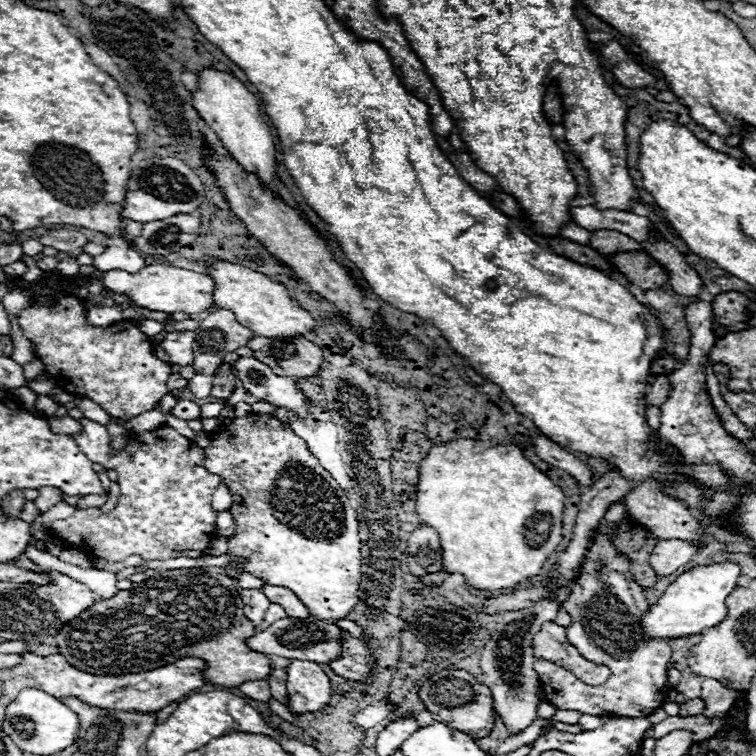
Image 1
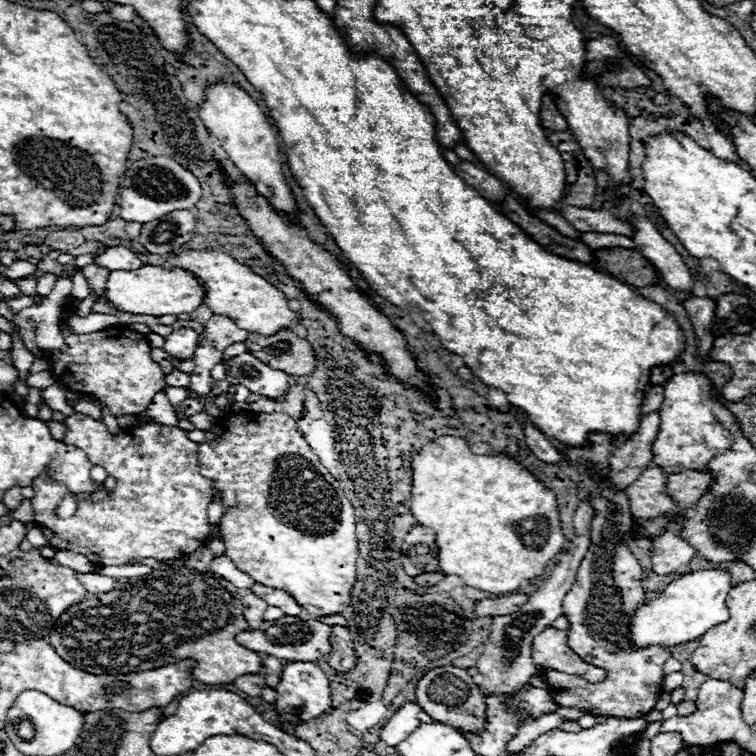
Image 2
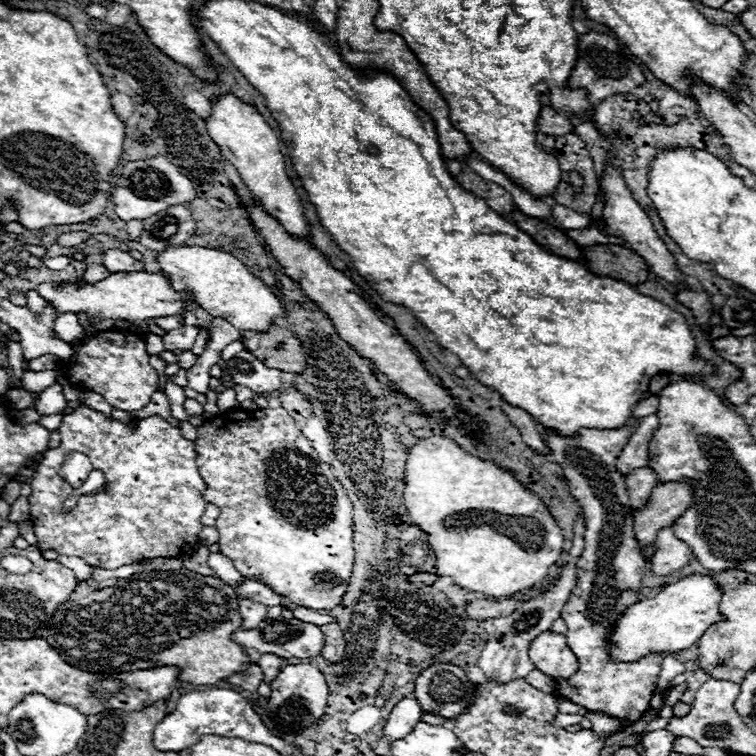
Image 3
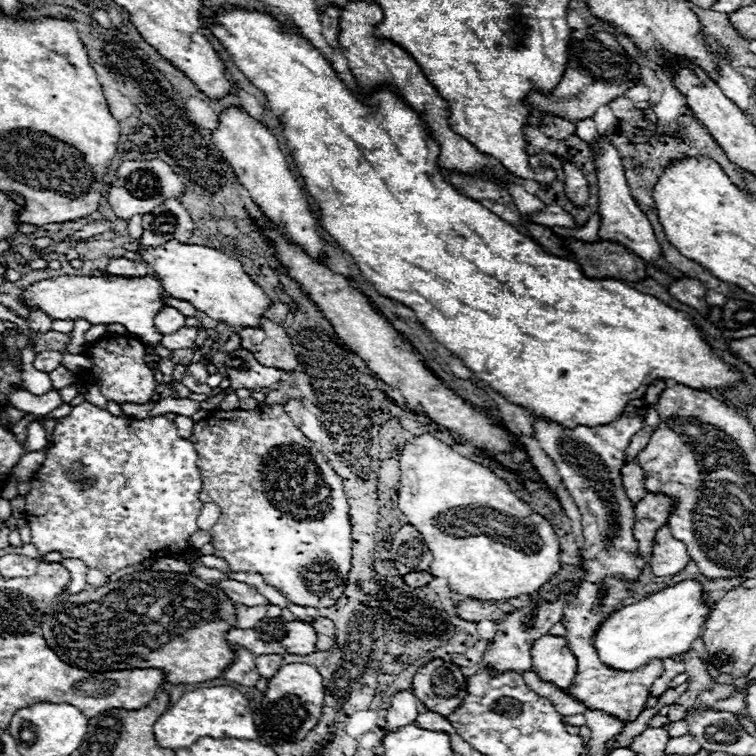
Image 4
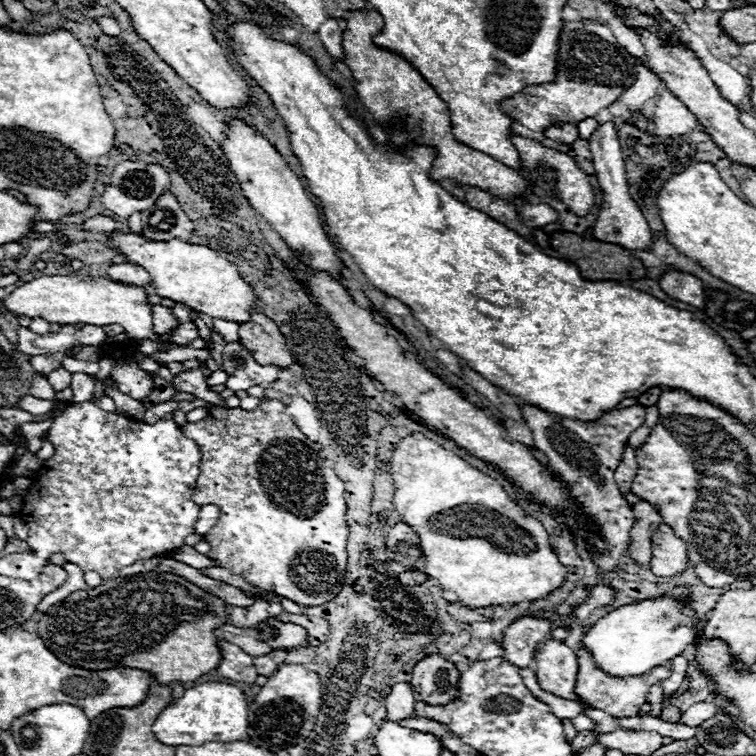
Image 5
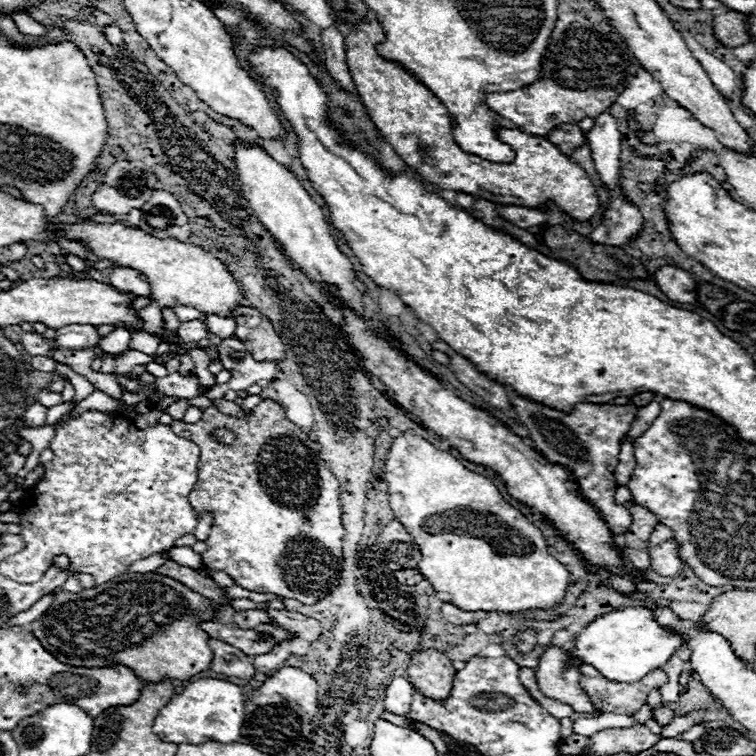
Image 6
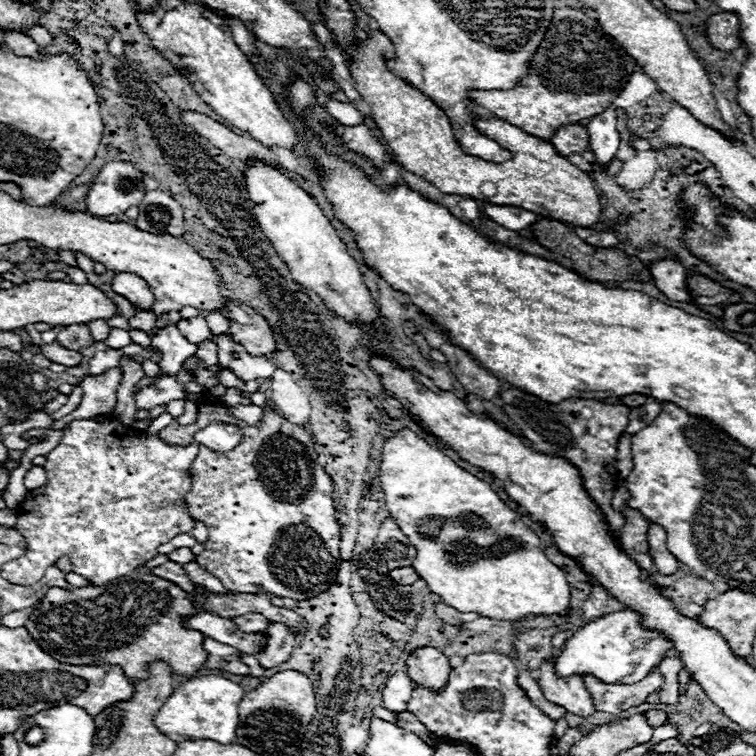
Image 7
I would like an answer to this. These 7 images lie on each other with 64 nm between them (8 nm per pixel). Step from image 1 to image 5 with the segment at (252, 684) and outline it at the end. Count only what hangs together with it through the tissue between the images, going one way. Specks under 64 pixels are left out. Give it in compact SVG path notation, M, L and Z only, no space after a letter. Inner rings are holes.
M218 640L216 642L220 652L222 652L222 660L216 668L216 674L218 676L224 676L224 678L230 678L230 680L238 680L238 682L248 682L248 684L254 684L258 672L252 664L252 656L246 654L244 650L240 650L238 646L230 644L230 642L224 642L224 640Z

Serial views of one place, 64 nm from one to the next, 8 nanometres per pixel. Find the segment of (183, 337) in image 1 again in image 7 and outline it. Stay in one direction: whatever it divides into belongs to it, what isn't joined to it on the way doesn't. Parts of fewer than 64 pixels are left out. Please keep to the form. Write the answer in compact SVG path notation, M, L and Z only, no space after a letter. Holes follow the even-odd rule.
M202 316L188 318L188 320L182 318L176 326L182 332L182 336L192 344L198 344L198 342L204 342L204 340L210 338L210 328L208 328L208 324L206 324L206 320Z

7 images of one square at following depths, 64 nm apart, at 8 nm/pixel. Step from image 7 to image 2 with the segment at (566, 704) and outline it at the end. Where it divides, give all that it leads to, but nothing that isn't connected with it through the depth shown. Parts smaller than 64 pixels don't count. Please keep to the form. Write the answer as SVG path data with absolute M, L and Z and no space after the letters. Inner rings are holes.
M548 626L532 642L532 658L536 666L558 670L564 674L586 674L592 680L602 680L604 670L590 666L580 660L580 656L566 644L566 632Z

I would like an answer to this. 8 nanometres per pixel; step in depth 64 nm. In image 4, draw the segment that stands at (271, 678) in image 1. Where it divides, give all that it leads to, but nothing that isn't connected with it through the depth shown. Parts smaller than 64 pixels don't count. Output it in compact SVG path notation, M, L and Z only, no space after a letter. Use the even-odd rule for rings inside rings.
M280 654L258 656L258 658L256 658L256 666L258 666L260 676L262 676L262 678L272 678L272 676L278 672L278 668L282 666L282 660L284 660L284 656L280 656Z

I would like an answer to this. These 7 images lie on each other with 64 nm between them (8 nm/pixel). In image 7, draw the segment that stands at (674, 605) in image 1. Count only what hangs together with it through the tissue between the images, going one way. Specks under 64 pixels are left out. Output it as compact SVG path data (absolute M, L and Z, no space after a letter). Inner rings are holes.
M632 610L612 612L594 622L588 622L576 634L572 634L562 646L560 656L556 656L556 674L566 676L586 676L594 674L602 682L610 684L634 684L648 676L660 660L672 648L672 642L666 640L656 630L646 630L640 626L640 614Z

